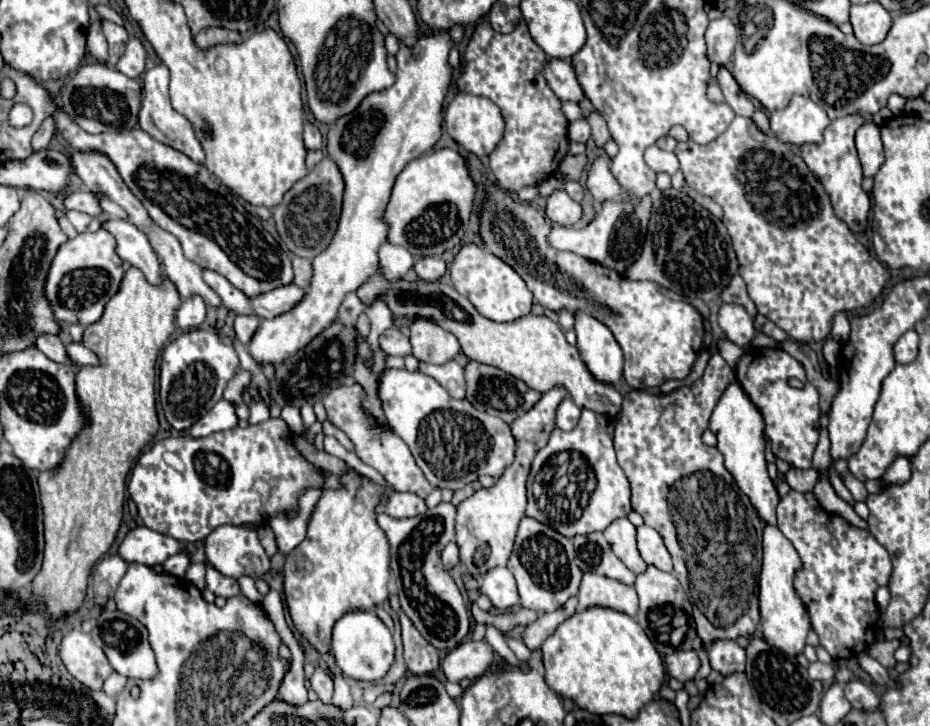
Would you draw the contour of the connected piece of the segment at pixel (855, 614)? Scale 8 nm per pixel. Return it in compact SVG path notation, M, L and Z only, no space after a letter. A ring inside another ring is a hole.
M791 490L785 494L777 504L777 528L801 558L793 588L809 614L821 646L833 660L865 652L875 640L879 622L875 590L885 586L891 576L887 550L869 532L855 532L855 526L847 524L843 516L823 510L813 492Z

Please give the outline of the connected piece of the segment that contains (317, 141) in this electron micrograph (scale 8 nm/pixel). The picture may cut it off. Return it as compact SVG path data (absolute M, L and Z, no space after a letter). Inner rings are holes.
M305 122L303 144L305 144L307 150L321 150L321 148L323 148L323 138L321 138L319 130L317 130L313 124L309 124L309 122Z

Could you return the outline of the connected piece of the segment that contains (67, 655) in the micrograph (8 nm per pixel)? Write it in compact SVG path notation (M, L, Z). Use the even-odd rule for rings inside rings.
M71 630L63 636L59 656L67 672L91 690L101 690L105 678L113 672L105 652L81 630Z

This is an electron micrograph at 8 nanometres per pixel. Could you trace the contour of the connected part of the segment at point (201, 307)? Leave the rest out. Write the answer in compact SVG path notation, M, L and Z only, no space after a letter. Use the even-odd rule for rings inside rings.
M191 296L183 300L181 308L177 310L177 326L183 330L197 328L205 320L205 302L201 296Z

